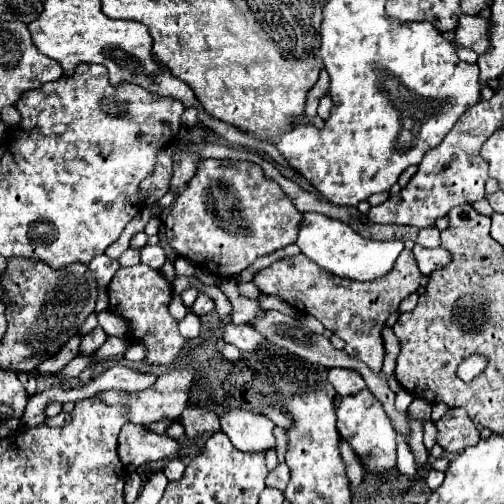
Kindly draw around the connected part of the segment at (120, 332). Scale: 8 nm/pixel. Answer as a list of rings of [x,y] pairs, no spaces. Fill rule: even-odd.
[[[104,310],[98,314],[98,324],[104,328],[108,336],[118,336],[122,340],[128,340],[128,320],[120,320],[120,316]]]

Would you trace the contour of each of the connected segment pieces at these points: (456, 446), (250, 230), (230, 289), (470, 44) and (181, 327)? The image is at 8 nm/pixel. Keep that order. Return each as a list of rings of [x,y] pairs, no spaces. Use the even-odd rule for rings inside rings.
[[[454,408],[454,416],[440,418],[436,422],[436,428],[436,444],[440,444],[446,452],[460,454],[464,448],[474,446],[480,440],[480,432],[464,408]]]
[[[202,158],[194,178],[186,184],[182,192],[174,198],[172,206],[164,216],[164,228],[168,244],[180,254],[196,262],[200,268],[208,270],[214,276],[228,278],[242,272],[258,256],[270,254],[278,248],[296,242],[298,226],[302,214],[294,208],[290,198],[280,190],[276,182],[264,178],[264,172],[258,164],[248,160],[216,160]]]
[[[224,280],[220,290],[226,294],[226,298],[232,304],[232,312],[230,312],[232,324],[246,324],[256,316],[256,300],[242,296],[236,288],[236,280]]]
[[[460,16],[454,44],[482,54],[488,48],[488,20],[480,16]]]
[[[188,312],[186,318],[178,322],[178,332],[180,332],[184,338],[188,338],[188,340],[200,336],[200,318],[198,318],[196,314]]]

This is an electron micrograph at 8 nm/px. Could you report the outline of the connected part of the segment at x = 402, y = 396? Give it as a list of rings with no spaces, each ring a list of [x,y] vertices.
[[[402,388],[396,393],[395,406],[400,411],[407,411],[410,402],[412,403],[413,400],[414,396]]]

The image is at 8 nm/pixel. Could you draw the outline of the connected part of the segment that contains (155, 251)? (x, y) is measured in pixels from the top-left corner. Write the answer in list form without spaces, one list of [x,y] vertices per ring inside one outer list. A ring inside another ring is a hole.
[[[146,246],[142,248],[142,256],[140,256],[140,262],[148,264],[150,268],[160,268],[166,260],[166,252],[160,248],[160,246]]]

